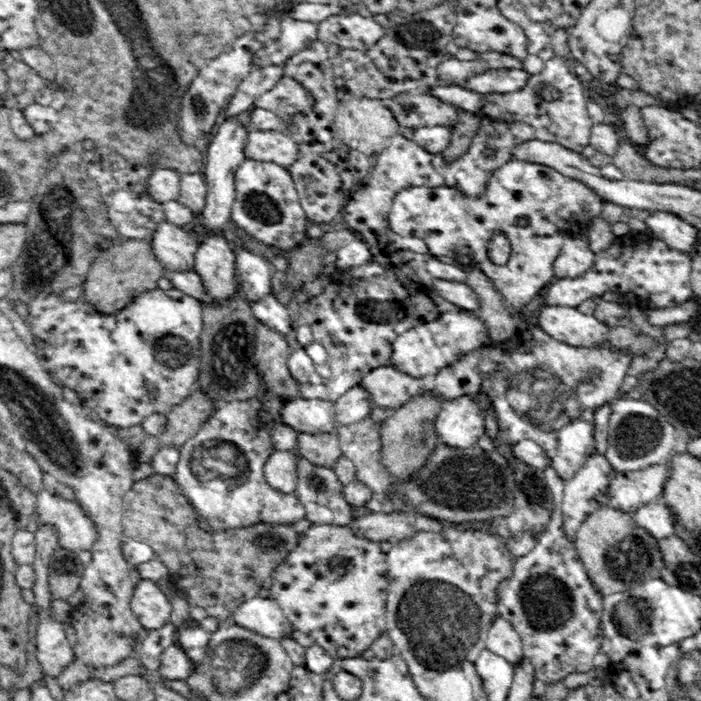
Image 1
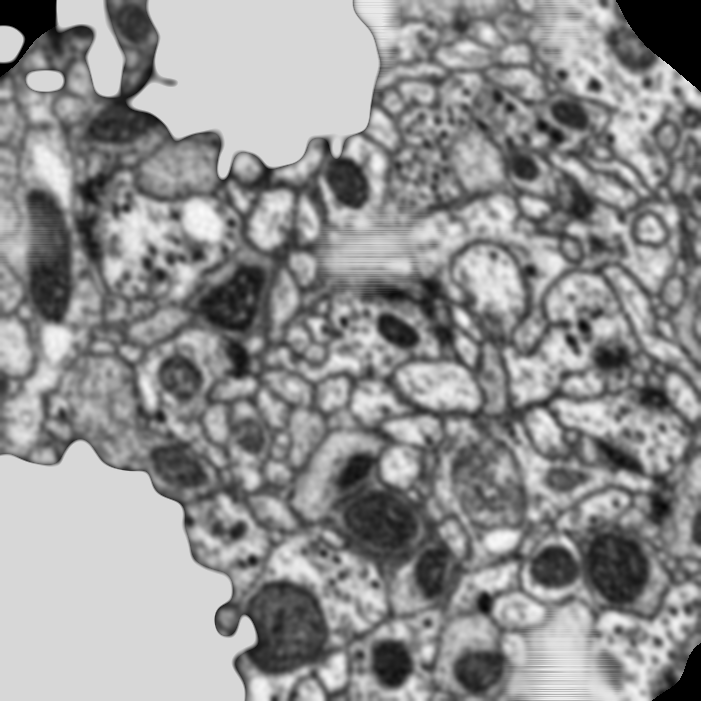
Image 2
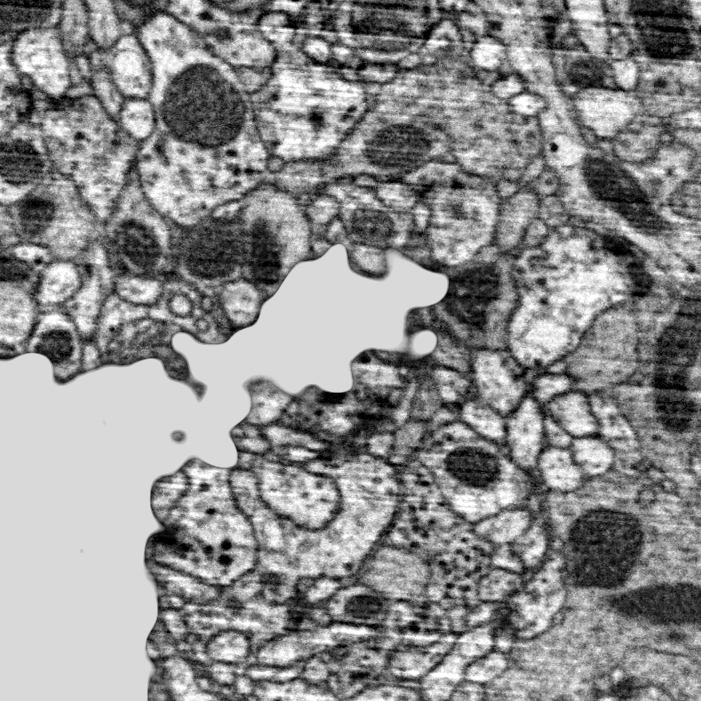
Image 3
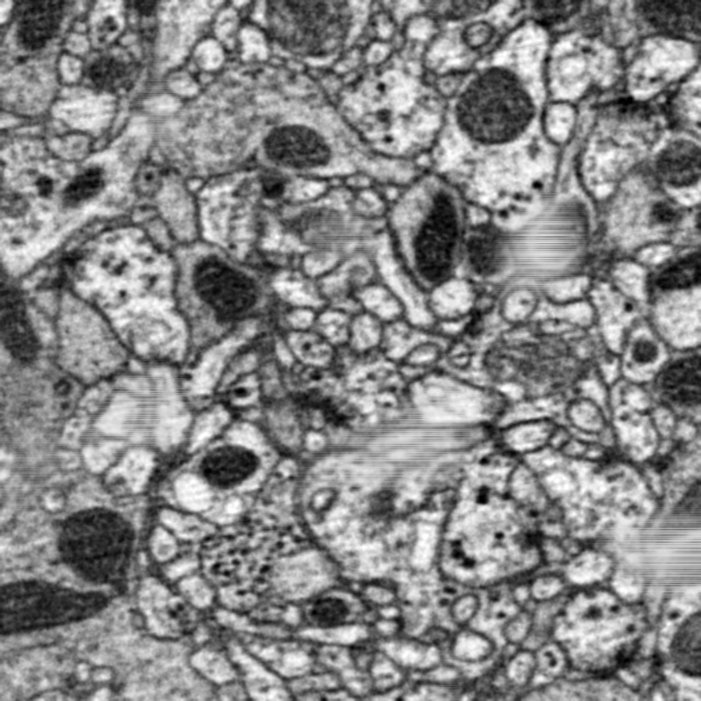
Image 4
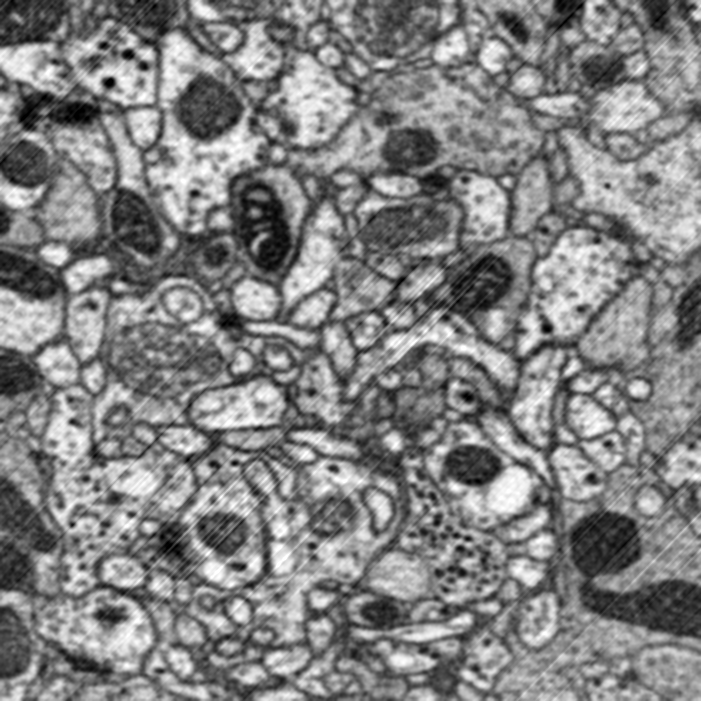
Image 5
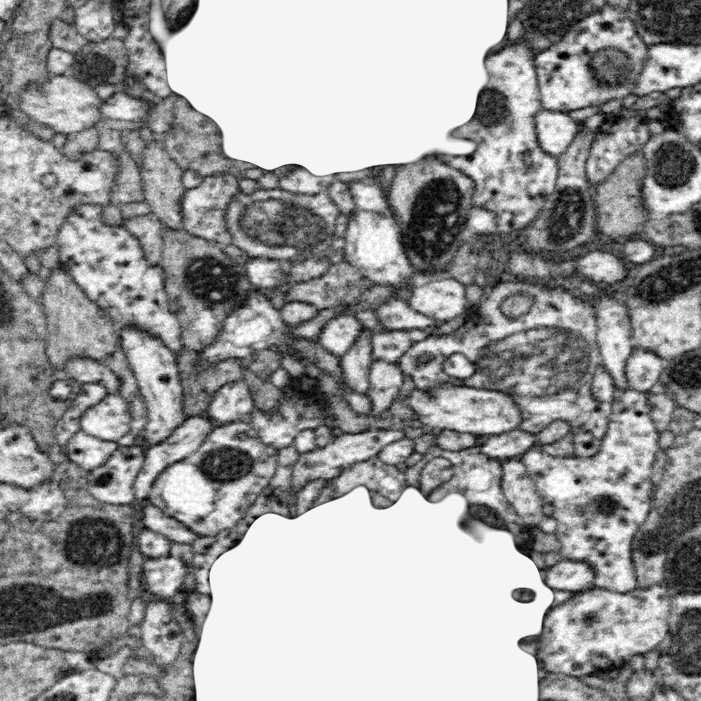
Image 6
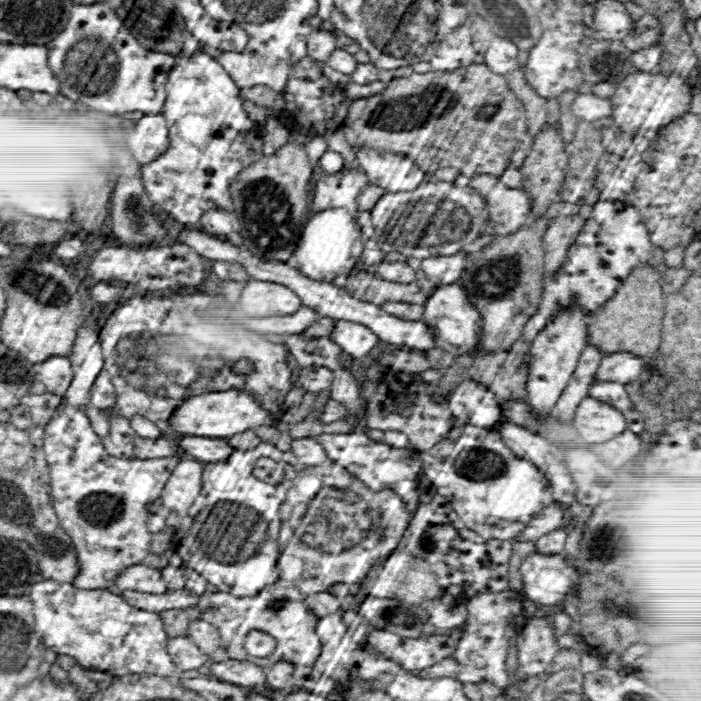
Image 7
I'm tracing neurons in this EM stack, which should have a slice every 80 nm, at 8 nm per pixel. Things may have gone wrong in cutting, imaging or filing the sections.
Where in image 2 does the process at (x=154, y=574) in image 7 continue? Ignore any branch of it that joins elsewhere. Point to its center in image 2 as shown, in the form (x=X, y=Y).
(x=681, y=392)

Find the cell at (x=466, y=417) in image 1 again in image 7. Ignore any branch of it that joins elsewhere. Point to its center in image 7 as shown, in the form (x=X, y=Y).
(x=262, y=300)

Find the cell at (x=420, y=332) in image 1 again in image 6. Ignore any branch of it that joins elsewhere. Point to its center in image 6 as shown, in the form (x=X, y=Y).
(x=478, y=412)

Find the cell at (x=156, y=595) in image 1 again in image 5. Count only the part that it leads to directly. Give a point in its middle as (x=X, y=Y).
(x=494, y=55)

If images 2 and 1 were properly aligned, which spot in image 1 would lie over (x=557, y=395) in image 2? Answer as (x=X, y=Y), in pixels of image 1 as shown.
(x=550, y=282)

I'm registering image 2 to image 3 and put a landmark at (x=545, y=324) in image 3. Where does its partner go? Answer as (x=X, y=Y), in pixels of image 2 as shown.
(x=195, y=231)

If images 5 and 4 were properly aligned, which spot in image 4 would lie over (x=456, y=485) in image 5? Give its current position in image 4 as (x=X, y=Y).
(x=244, y=485)

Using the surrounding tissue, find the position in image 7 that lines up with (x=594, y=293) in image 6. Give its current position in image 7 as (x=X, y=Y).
(x=106, y=293)

